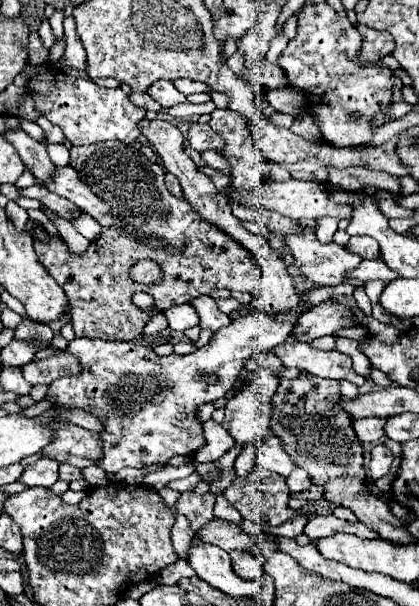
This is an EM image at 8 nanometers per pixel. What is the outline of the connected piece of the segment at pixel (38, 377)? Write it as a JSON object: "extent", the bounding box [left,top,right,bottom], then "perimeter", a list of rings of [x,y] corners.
{"extent":[22,351,82,385],"perimeter":[[[58,351],[48,359],[42,361],[30,361],[22,367],[24,379],[30,385],[38,383],[52,383],[64,375],[78,375],[82,371],[78,357],[70,355],[68,351]]]}

